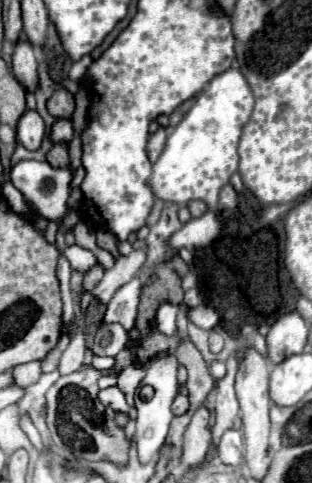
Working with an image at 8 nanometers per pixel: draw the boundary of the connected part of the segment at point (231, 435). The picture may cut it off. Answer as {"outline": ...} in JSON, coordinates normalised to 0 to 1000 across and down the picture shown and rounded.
{"outline":[[[731,890],[699,928],[692,928],[692,940],[699,940],[699,952],[712,961],[731,961],[731,965],[756,965],[776,957],[776,928],[782,928],[782,907],[776,907],[776,894],[769,890]]]}

